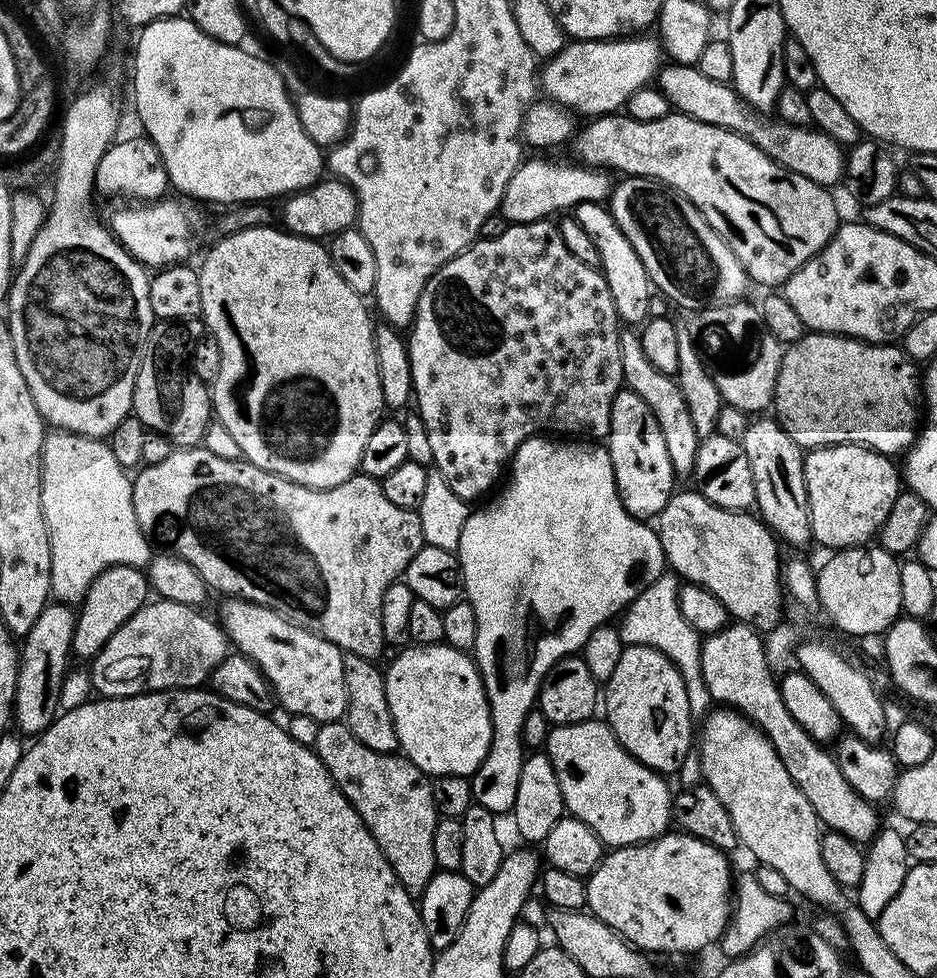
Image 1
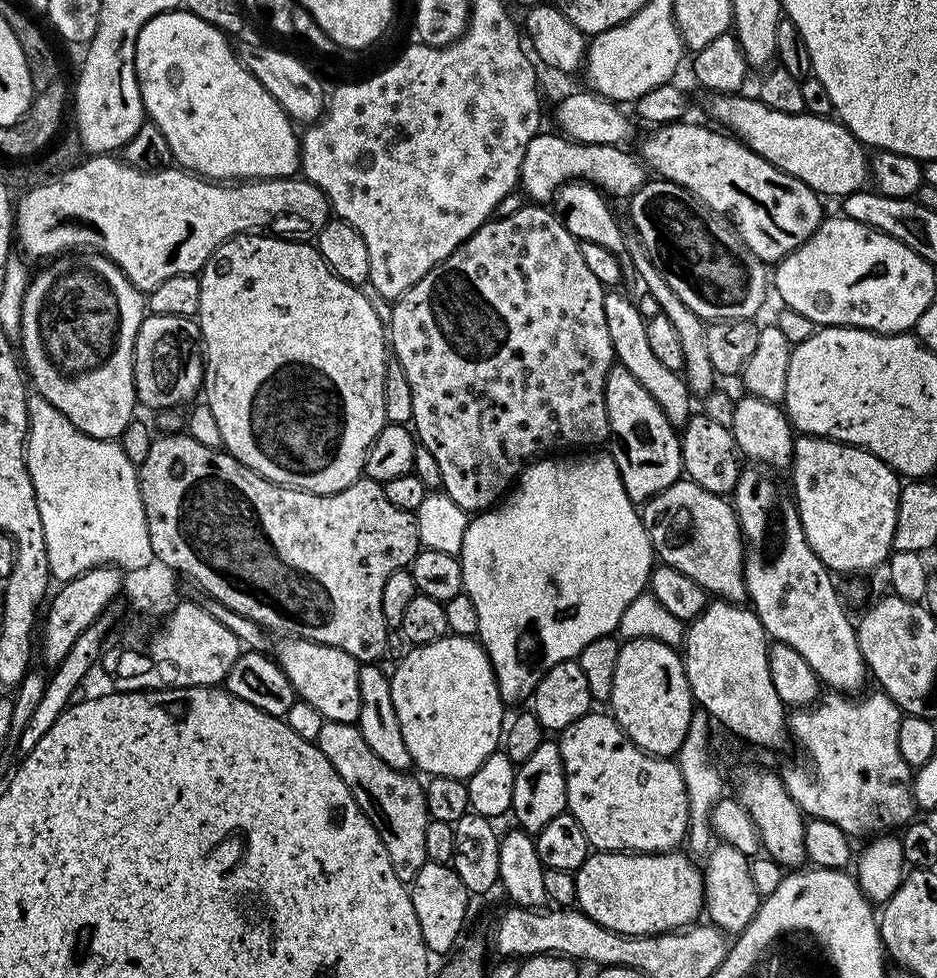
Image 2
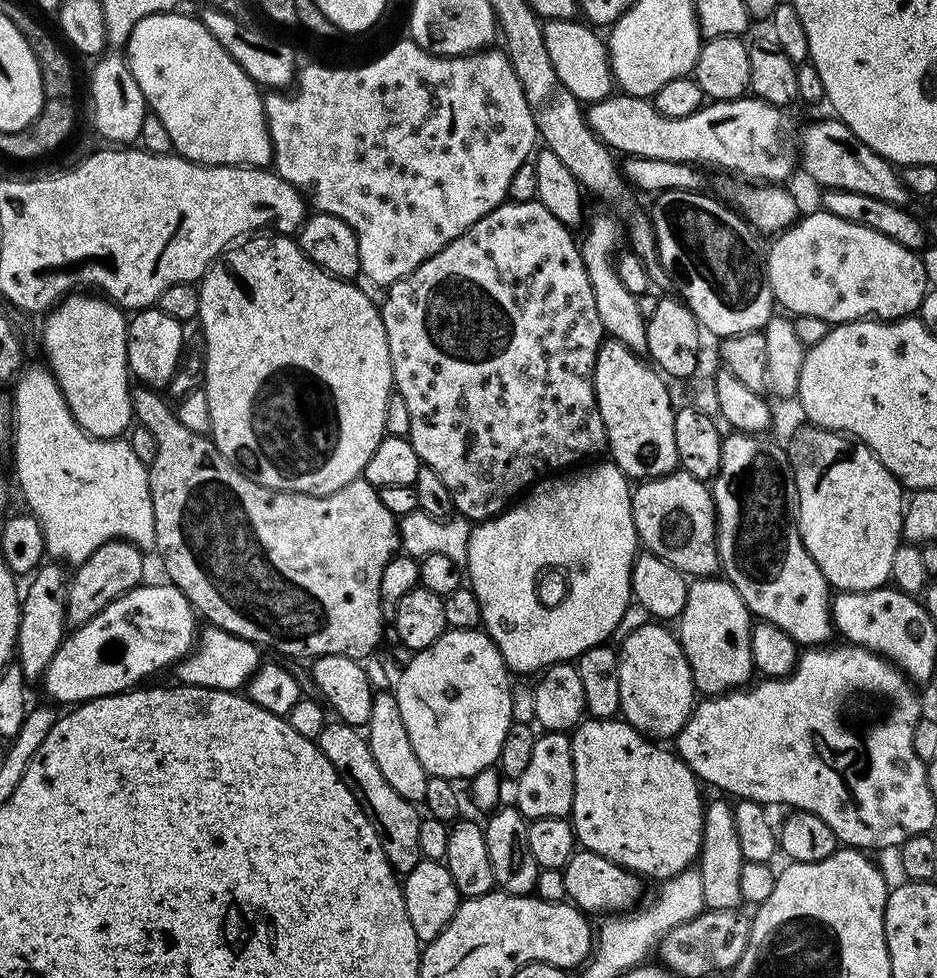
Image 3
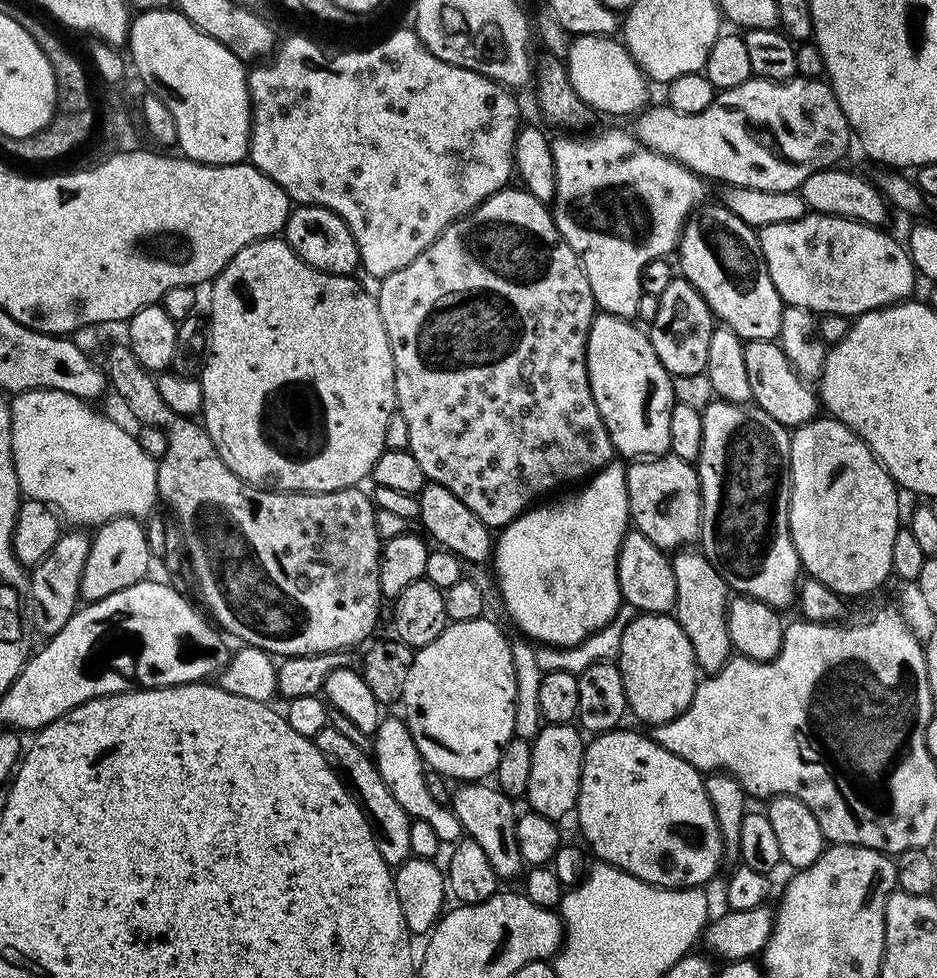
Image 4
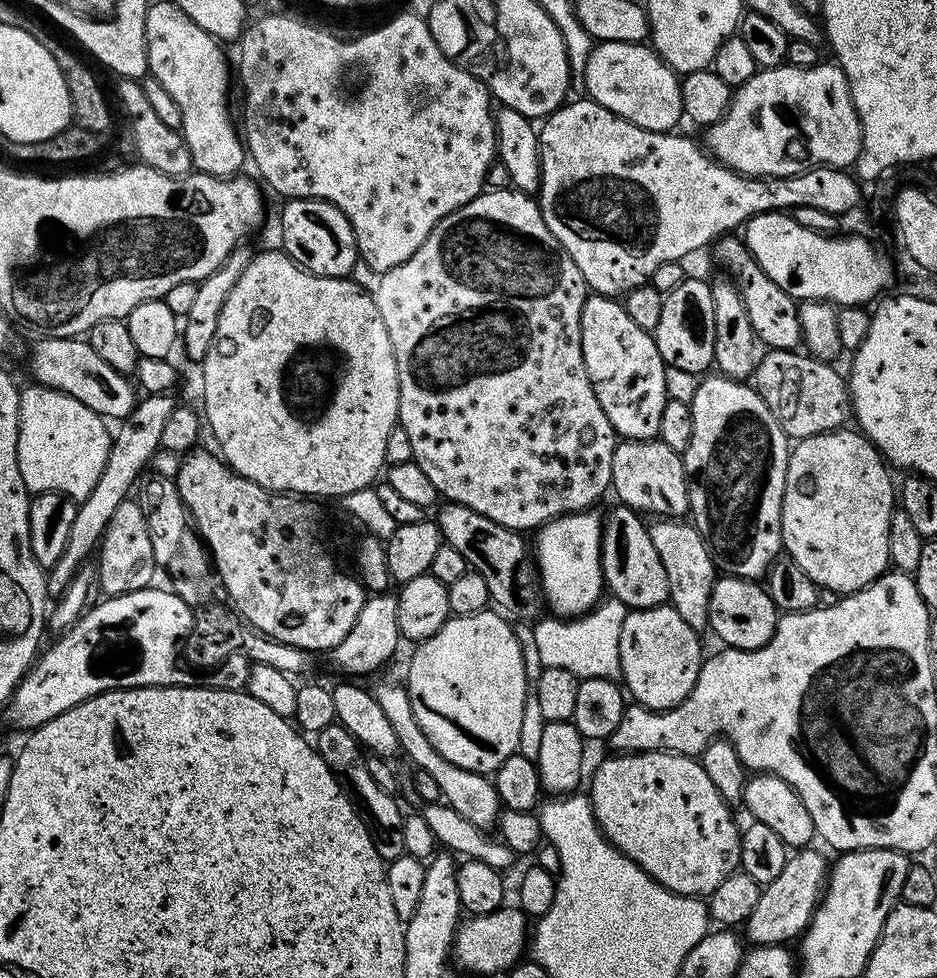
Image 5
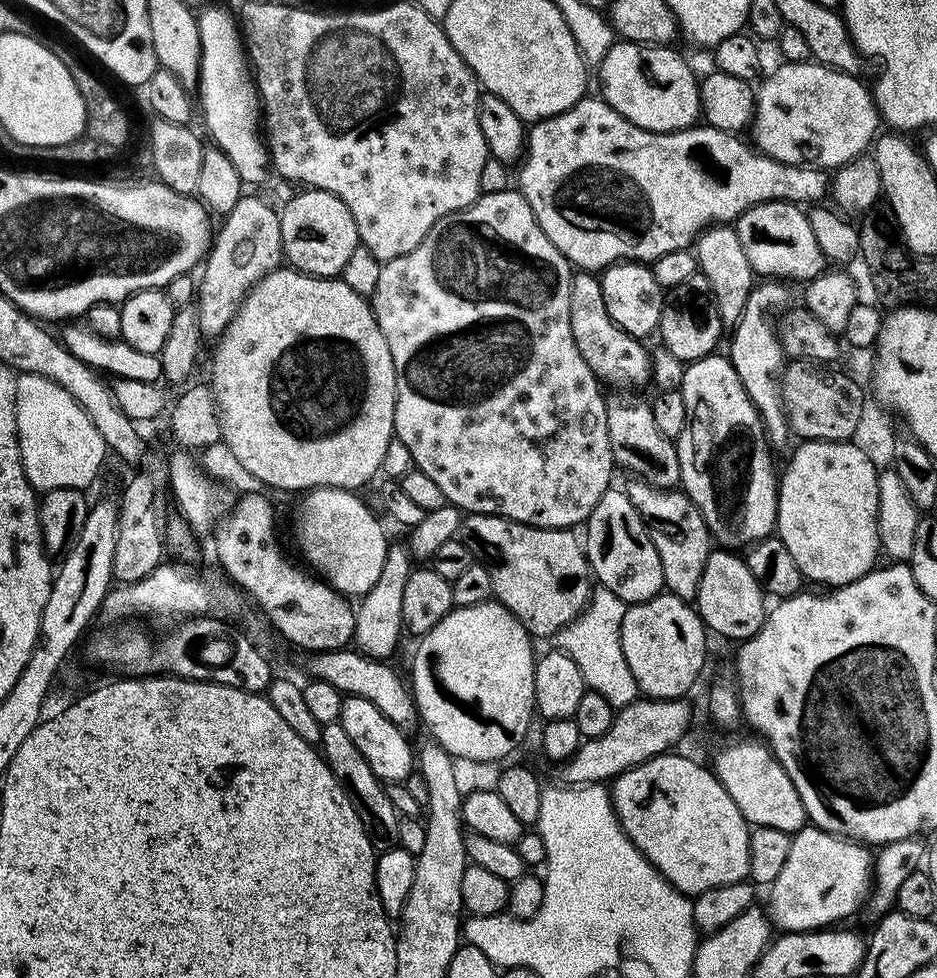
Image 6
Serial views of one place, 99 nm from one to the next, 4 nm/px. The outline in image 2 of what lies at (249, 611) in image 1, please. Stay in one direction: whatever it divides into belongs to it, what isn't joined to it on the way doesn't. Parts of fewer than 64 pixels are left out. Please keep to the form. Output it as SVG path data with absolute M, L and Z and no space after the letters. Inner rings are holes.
M297 636L277 639L274 644L274 659L280 669L290 678L299 699L310 702L325 720L356 724L360 718L360 695L358 694L358 670L360 664L346 650L303 640Z

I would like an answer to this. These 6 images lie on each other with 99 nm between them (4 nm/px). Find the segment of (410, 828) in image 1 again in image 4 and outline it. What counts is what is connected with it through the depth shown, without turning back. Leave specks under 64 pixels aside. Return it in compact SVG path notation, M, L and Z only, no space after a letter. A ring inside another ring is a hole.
M329 726L318 730L314 738L317 750L326 758L328 765L336 771L340 781L347 786L358 806L368 817L368 825L374 834L374 846L378 846L378 854L390 866L406 863L412 856L410 850L410 826L412 817L398 806L398 801L390 790L386 790L386 782L382 782L382 774L378 774L376 761L367 751L364 752L340 728Z

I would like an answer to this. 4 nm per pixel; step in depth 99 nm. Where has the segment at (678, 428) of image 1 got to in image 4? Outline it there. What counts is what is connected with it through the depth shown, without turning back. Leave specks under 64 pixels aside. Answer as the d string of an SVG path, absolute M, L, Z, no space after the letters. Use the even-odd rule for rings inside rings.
M608 128L585 140L576 136L579 135L560 134L557 140L555 137L551 141L556 192L552 195L550 211L562 238L566 238L570 250L578 254L597 309L610 316L632 318L639 310L642 270L651 260L677 251L685 220L705 203L705 181L677 160L651 152L631 131Z

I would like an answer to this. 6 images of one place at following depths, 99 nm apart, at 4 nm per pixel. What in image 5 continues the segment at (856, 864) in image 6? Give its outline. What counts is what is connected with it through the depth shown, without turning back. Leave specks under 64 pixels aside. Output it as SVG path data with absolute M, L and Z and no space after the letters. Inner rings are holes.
M809 846L793 851L782 874L778 874L778 878L774 878L774 882L767 884L761 891L758 906L754 906L754 914L750 914L750 918L742 926L743 935L748 935L753 945L787 945L788 940L795 941L811 922L830 871L829 861L824 861L823 854L814 849L815 847Z

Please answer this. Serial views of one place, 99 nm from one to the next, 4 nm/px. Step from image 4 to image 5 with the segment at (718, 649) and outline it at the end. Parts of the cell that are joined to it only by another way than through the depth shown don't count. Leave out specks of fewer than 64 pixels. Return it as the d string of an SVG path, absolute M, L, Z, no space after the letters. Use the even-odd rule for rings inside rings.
M684 518L653 519L648 524L648 533L654 542L654 550L658 550L658 558L662 558L662 566L666 569L670 607L682 614L686 626L697 630L707 629L710 594L718 579L718 569L712 563L712 556L702 534L695 524Z

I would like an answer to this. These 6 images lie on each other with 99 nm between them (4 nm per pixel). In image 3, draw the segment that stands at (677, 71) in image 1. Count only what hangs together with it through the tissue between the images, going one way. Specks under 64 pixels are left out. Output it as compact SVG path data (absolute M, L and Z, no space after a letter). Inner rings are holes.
M838 118L832 120L816 120L813 124L808 124L800 132L800 140L798 136L798 160L802 165L802 172L809 176L816 184L821 184L821 189L846 190L847 192L857 192L858 194L870 194L870 198L882 198L882 202L890 202L891 204L907 205L910 200L908 187L904 185L903 175L898 171L897 165L891 160L882 158L874 150L870 150L870 146L866 146L866 142L862 142L854 135L848 127Z

